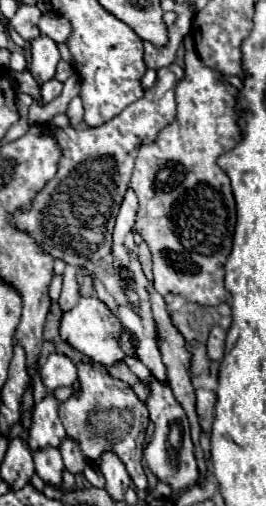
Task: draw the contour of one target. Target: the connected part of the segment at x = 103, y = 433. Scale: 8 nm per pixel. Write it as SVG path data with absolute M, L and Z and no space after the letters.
M79 363L79 395L69 397L59 407L59 417L65 425L67 437L75 439L89 463L95 463L103 451L113 449L119 459L125 463L133 483L137 489L147 489L147 475L141 465L143 459L143 445L145 445L145 433L149 425L149 413L145 403L135 395L135 391L105 373L103 369L95 369L91 363Z

